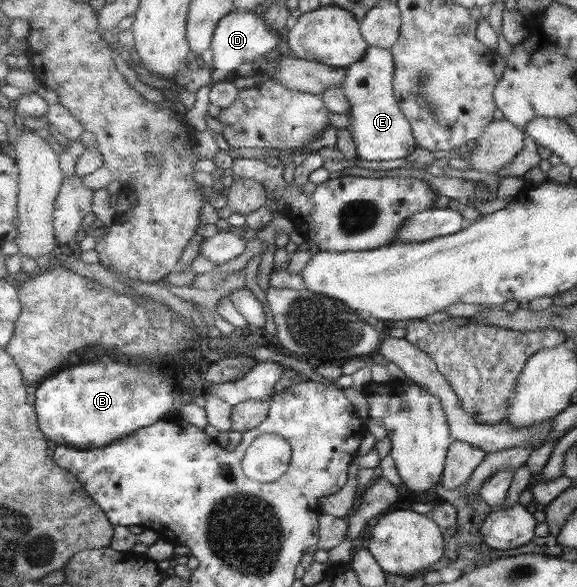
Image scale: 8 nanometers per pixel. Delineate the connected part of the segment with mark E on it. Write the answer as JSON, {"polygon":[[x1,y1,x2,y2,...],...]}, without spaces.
{"polygon":[[370,46,365,57,347,69,347,77,343,84,343,91,350,103,350,126,347,130,351,133,356,146,357,157,365,161,409,160,417,149,417,142,413,135,413,127,406,115,402,112,400,103,395,94,394,73,395,58,391,49]]}

